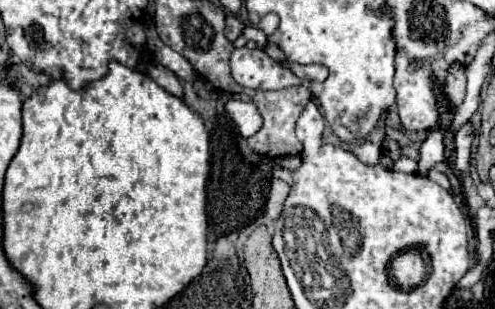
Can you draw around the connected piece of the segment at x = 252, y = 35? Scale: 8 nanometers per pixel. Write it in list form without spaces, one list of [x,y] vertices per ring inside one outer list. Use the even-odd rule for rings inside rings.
[[[246,23],[244,29],[242,29],[242,33],[238,35],[238,39],[234,41],[234,45],[236,45],[236,47],[244,47],[248,41],[256,41],[258,47],[264,49],[264,45],[266,45],[266,35],[264,35],[264,31],[260,31],[258,27]]]

